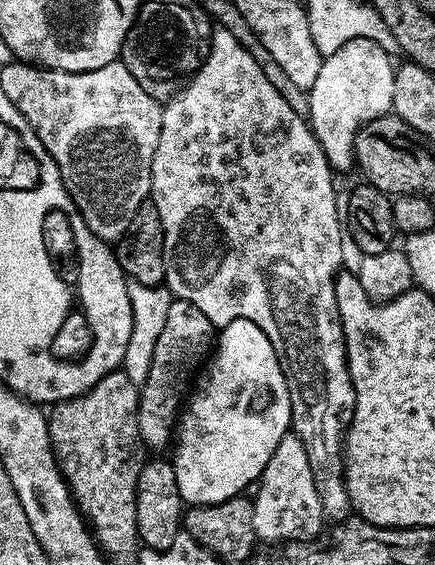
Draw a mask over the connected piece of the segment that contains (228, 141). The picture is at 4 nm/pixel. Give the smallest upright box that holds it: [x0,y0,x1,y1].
[150,27,355,522]

